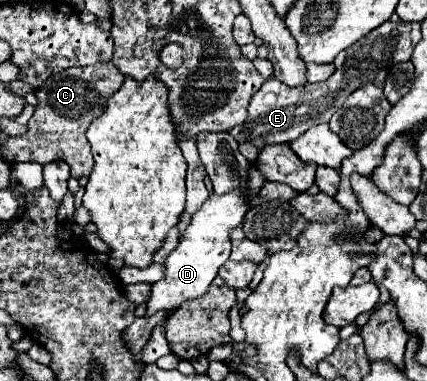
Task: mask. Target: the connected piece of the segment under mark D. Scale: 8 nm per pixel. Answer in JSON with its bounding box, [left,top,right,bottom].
[142,167,264,363]

